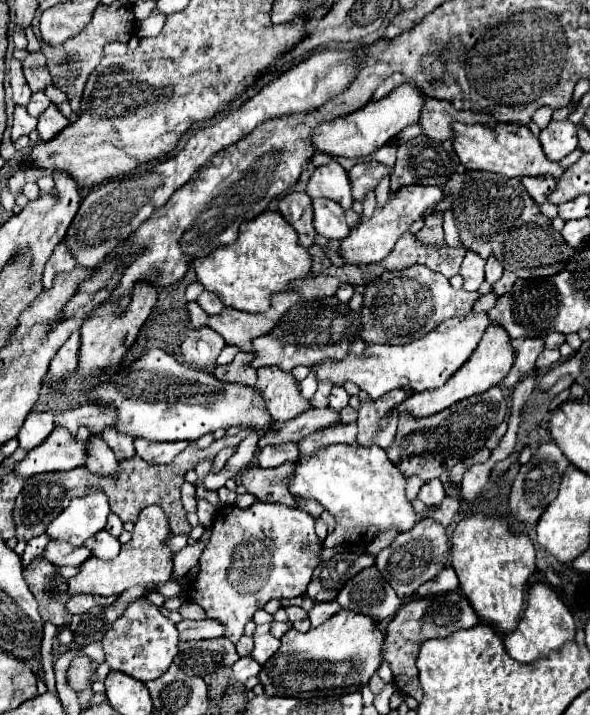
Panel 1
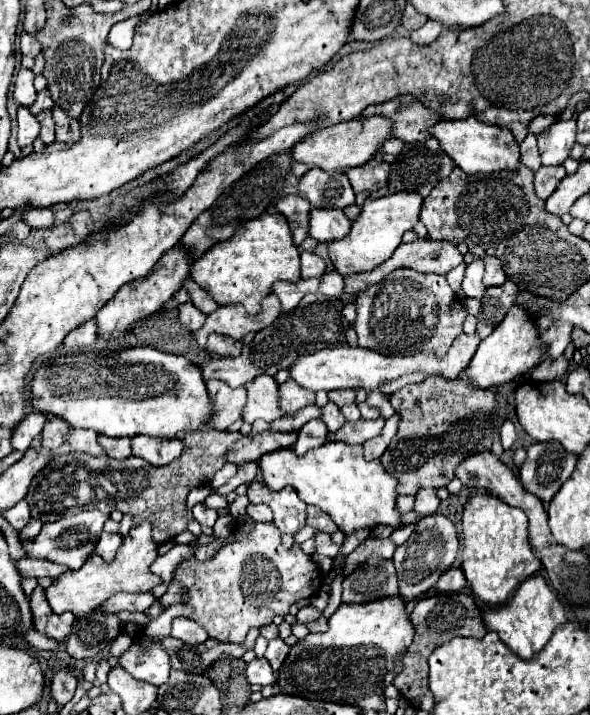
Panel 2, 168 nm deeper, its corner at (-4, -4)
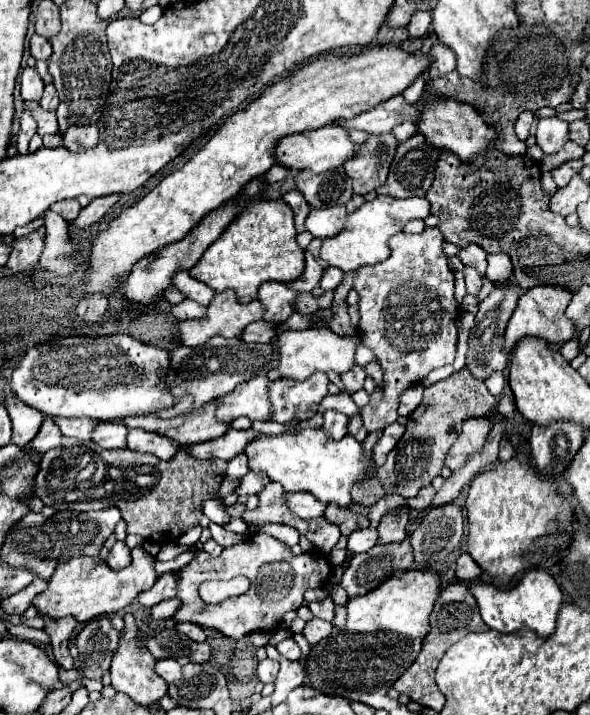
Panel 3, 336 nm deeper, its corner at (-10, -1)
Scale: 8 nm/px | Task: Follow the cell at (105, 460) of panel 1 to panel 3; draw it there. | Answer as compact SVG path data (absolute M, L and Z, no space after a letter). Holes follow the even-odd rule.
M55 419L61 433L65 437L77 437L77 439L91 439L91 431L95 429L95 421L91 419Z

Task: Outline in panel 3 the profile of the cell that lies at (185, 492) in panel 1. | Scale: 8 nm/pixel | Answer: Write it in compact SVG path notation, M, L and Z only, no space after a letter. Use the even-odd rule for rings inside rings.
M207 499L203 503L203 513L209 517L211 523L217 523L217 525L225 525L229 521L225 513L225 505L219 499Z

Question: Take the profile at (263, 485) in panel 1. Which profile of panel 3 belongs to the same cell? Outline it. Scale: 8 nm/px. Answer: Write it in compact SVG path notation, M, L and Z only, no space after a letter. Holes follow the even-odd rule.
M287 493L285 495L285 505L299 519L321 517L325 507L327 507L325 503L319 503L319 499L315 499L313 495L307 495L307 493Z

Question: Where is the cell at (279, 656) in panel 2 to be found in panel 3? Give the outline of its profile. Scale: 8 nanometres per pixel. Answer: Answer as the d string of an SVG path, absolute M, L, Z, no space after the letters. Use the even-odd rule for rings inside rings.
M293 639L281 641L281 643L277 645L277 651L281 653L281 657L285 657L285 659L289 659L289 661L299 661L299 657L301 657L301 649L299 649L299 645L297 645Z

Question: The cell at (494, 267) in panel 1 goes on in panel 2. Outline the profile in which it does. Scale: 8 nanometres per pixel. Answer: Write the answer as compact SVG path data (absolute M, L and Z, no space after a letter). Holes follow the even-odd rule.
M483 258L485 262L485 276L483 276L483 284L485 286L501 286L507 276L501 268L501 262L497 262L497 258Z

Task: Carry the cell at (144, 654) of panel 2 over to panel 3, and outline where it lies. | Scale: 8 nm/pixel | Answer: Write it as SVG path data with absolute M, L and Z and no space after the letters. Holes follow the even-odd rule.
M159 659L155 663L155 673L163 677L167 683L173 683L181 675L181 665L175 659Z

